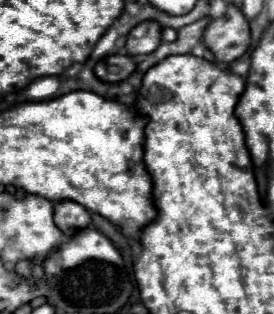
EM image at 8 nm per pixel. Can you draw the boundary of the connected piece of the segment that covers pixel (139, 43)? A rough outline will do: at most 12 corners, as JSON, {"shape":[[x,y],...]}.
{"shape":[[158,22],[138,24],[126,40],[130,56],[150,54],[160,46]]}

